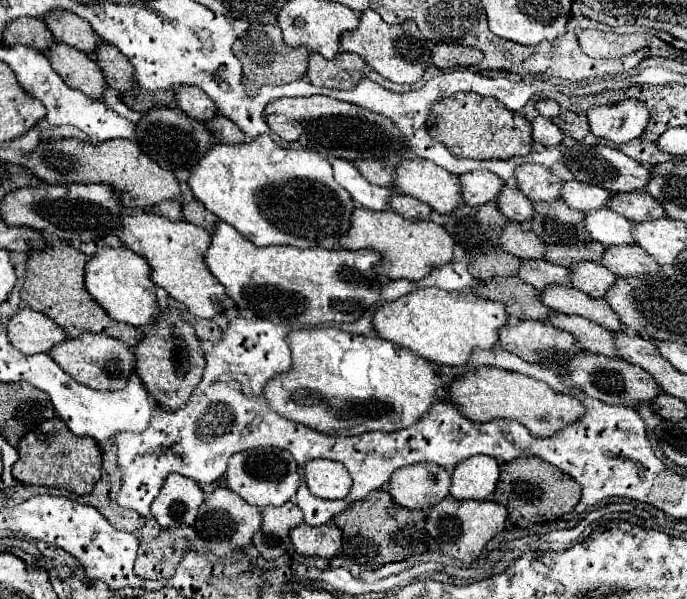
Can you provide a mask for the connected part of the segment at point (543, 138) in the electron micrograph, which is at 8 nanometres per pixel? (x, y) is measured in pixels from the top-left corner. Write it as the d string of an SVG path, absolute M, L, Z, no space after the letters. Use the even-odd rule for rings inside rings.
M535 116L533 122L531 122L531 128L533 128L533 142L537 142L537 144L555 146L555 144L559 144L563 140L561 130L549 118Z

